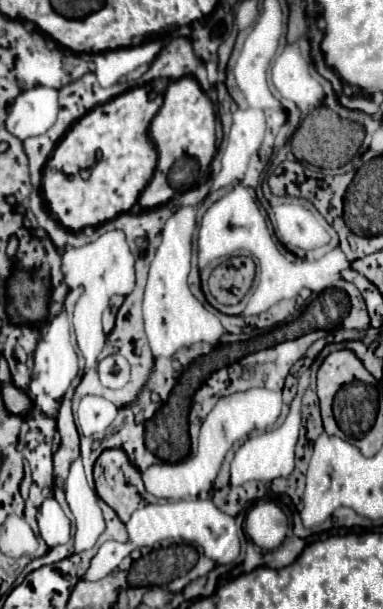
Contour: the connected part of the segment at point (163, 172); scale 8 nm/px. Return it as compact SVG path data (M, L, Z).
M184 76L184 78L172 80L168 84L166 94L164 94L164 104L150 124L150 136L152 136L152 142L154 142L156 152L158 152L158 166L154 170L152 180L148 182L144 192L140 194L138 204L142 208L160 206L162 202L168 202L176 194L176 190L168 184L168 172L170 172L170 166L174 164L176 158L190 154L200 162L202 170L206 170L214 158L214 152L216 152L214 104L206 96L206 92L200 88L198 80L194 76Z

